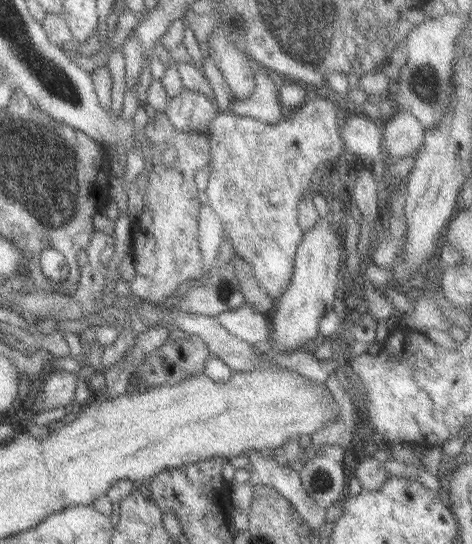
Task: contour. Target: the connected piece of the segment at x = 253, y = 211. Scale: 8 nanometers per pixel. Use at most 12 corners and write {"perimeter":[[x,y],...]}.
{"perimeter":[[319,96],[275,123],[219,110],[205,193],[271,299],[299,202],[356,110]]}

